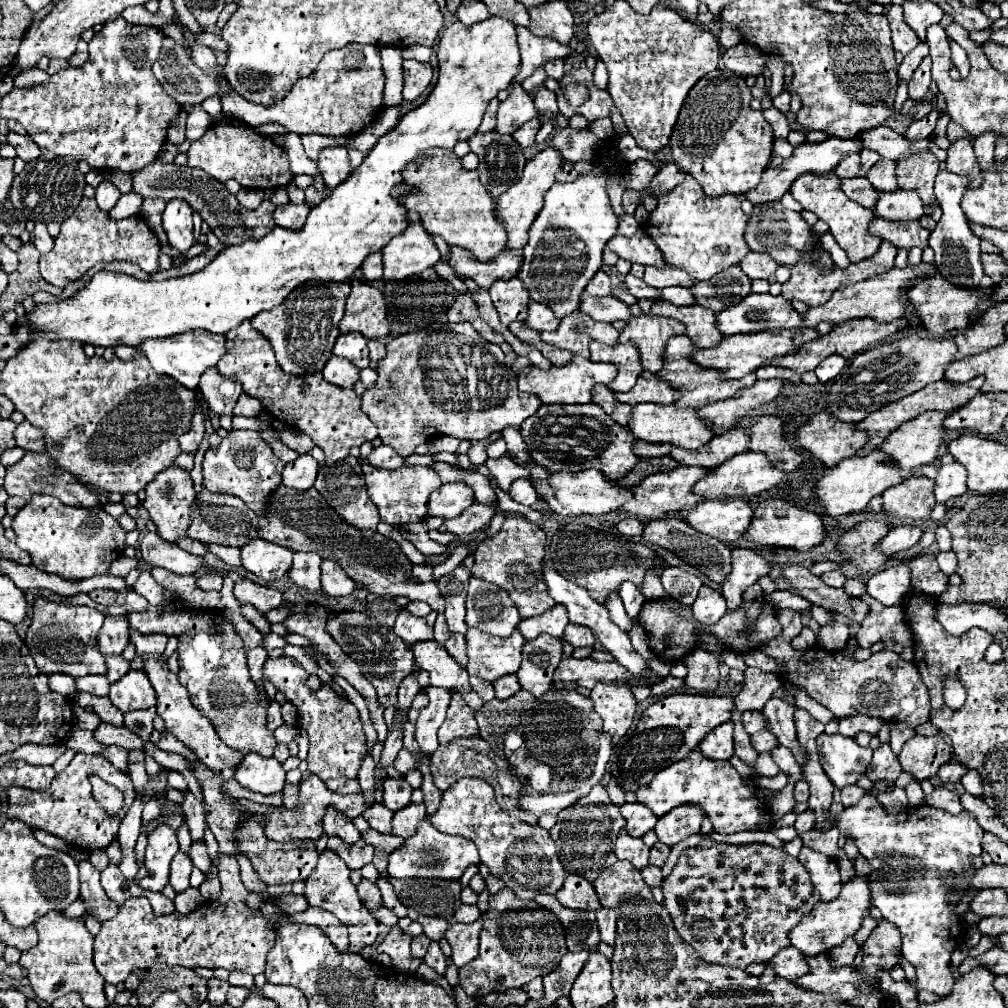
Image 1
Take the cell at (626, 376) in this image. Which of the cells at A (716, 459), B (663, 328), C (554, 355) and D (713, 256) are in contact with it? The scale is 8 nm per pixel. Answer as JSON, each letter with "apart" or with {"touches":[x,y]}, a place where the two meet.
{"A":"apart","B":{"touches":[637,349]},"C":"apart","D":"apart"}

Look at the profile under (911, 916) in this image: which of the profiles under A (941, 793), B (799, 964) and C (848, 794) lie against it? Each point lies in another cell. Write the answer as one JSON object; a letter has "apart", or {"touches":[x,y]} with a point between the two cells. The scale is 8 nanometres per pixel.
{"A":{"touches":[944,809]},"B":"apart","C":{"touches":[855,803]}}

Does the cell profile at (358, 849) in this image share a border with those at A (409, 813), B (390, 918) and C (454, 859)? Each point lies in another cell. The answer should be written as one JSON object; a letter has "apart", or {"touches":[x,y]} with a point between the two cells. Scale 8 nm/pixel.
{"A":"apart","B":"apart","C":"apart"}

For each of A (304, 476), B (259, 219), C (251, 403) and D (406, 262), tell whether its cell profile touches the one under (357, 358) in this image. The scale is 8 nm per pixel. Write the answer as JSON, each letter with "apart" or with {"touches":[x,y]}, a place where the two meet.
{"A":"apart","B":"apart","C":"apart","D":"apart"}

